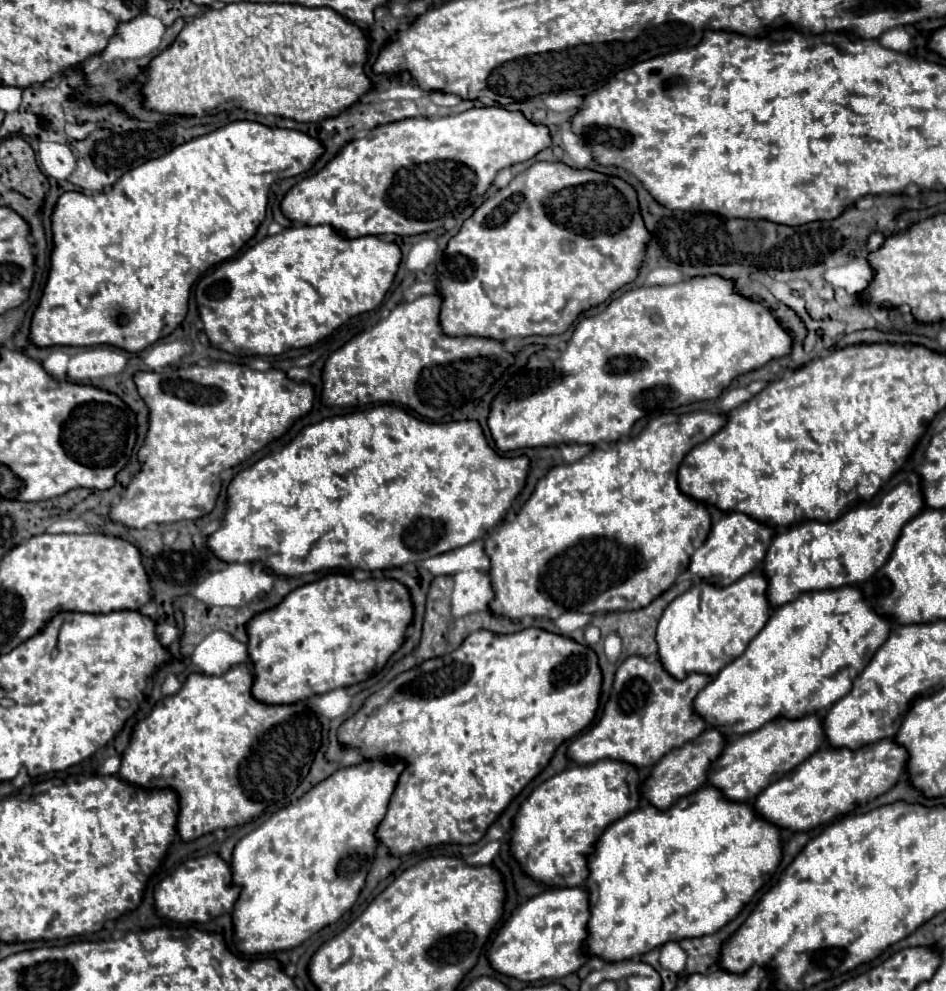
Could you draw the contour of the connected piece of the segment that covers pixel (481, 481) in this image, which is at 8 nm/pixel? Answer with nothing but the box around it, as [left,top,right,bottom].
[205,405,529,577]

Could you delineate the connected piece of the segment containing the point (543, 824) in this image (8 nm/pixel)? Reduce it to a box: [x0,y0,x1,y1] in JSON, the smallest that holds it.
[509,759,641,887]

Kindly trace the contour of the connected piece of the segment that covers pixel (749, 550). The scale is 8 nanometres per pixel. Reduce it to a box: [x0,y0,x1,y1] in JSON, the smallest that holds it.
[689,513,773,585]

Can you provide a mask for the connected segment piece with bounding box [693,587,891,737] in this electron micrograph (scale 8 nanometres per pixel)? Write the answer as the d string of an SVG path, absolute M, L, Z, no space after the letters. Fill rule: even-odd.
M855 587L833 591L801 593L795 601L771 611L765 627L751 639L745 653L725 665L695 697L693 711L725 737L745 735L775 719L801 719L827 711L843 693L851 691L851 681L865 669L875 649L887 639L891 621L877 615Z

